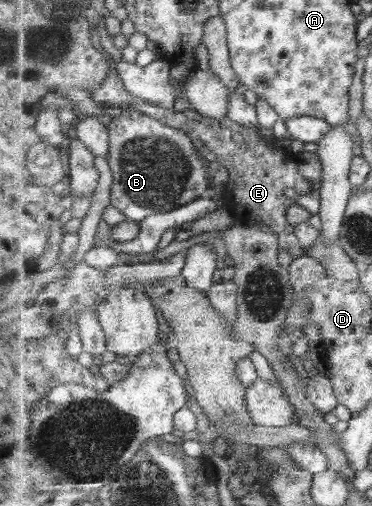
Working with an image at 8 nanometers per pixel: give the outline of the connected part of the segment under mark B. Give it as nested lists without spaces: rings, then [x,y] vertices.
[[[128,108],[108,124],[109,165],[111,166],[114,184],[112,184],[111,205],[118,208],[128,221],[142,223],[154,214],[170,213],[180,207],[187,206],[194,200],[208,199],[208,180],[211,171],[206,171],[204,162],[200,159],[200,152],[196,153],[193,140],[183,131],[170,127],[159,119],[152,118],[136,108]]]

